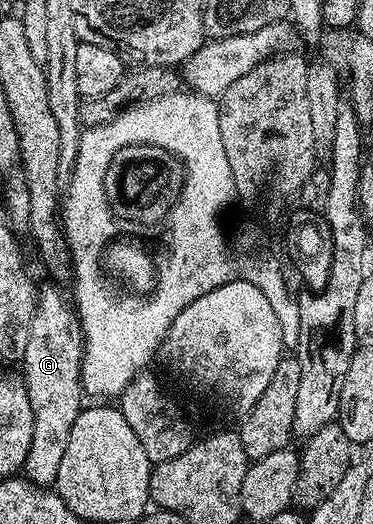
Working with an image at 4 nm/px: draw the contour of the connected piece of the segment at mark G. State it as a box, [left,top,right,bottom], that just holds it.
[20,285,84,489]

